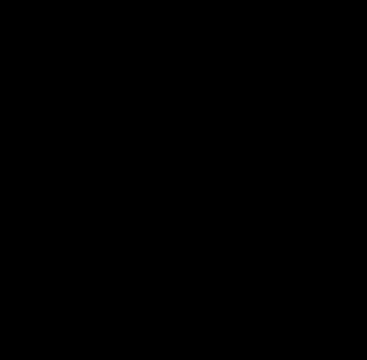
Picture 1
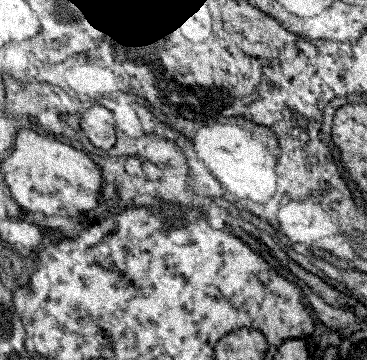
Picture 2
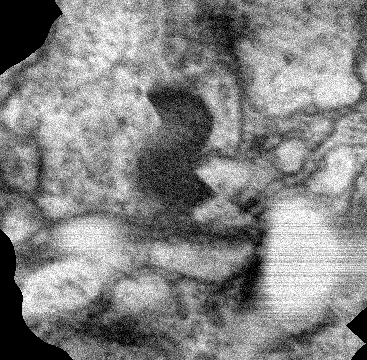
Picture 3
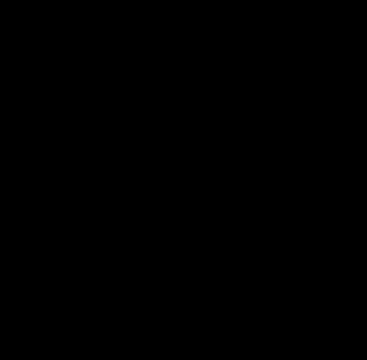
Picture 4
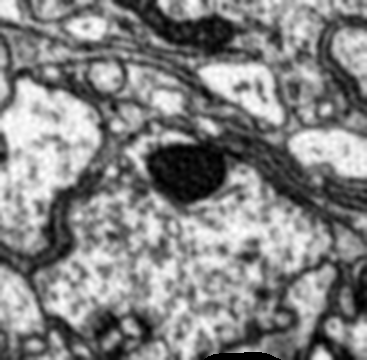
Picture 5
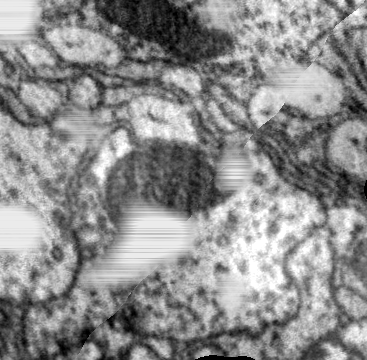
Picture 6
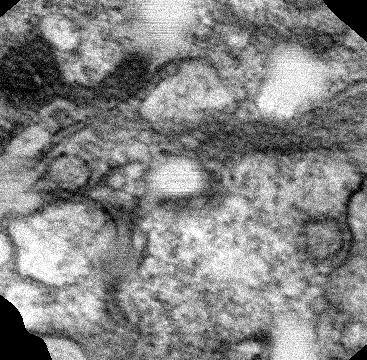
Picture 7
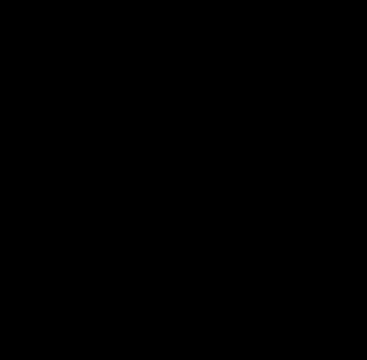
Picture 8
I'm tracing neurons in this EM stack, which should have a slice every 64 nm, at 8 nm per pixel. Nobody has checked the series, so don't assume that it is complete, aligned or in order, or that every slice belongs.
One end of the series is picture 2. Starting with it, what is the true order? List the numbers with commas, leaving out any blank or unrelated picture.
2, 7, 5, 3, 6

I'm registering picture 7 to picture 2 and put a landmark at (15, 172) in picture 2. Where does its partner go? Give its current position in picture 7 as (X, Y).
(34, 265)

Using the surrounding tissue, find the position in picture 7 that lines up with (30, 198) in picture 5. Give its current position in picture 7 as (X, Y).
(92, 309)

